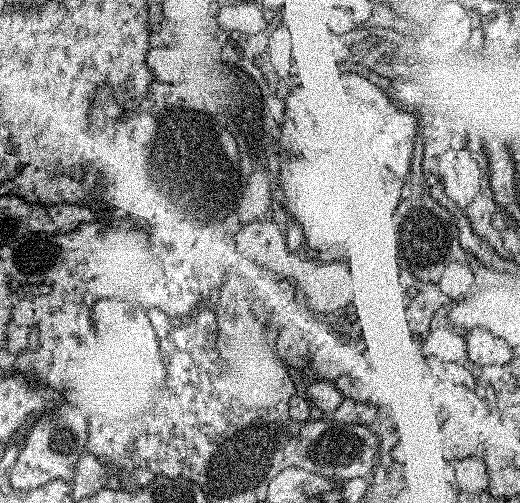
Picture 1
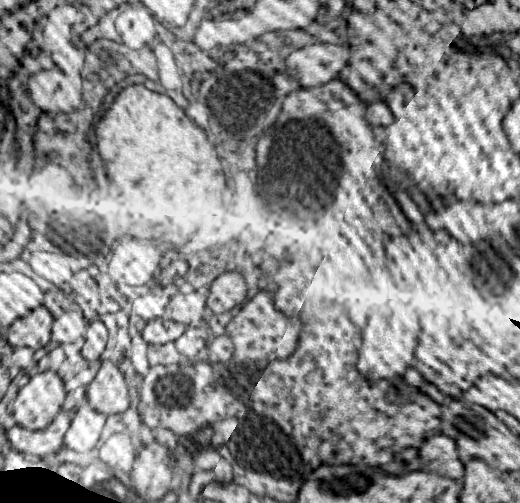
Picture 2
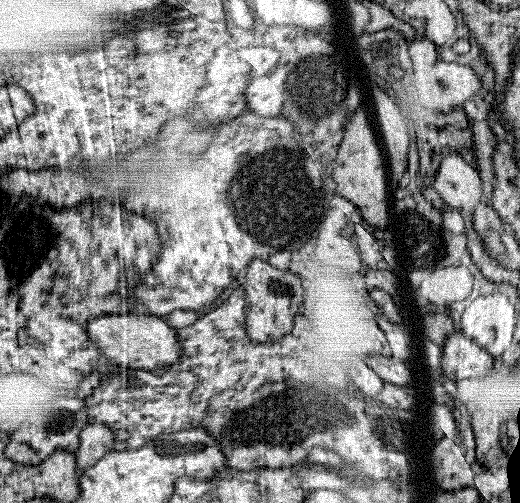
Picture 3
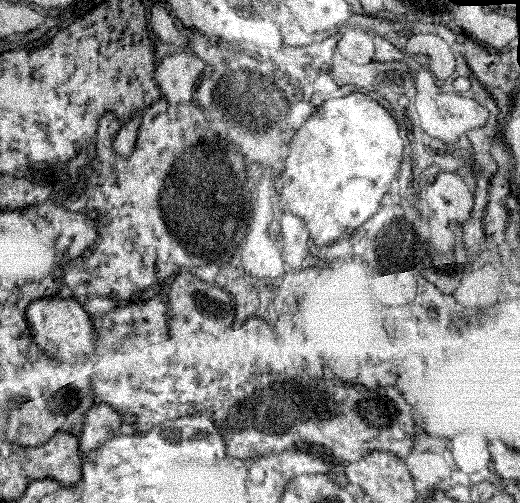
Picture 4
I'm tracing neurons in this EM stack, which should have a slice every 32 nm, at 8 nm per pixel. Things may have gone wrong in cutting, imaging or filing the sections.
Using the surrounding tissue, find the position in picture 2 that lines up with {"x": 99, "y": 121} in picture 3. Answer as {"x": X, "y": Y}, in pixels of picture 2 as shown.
{"x": 438, "y": 138}

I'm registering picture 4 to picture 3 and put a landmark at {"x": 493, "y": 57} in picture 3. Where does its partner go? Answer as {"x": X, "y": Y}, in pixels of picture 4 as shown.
{"x": 491, "y": 95}

